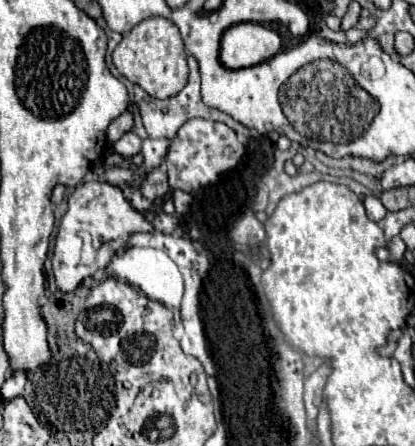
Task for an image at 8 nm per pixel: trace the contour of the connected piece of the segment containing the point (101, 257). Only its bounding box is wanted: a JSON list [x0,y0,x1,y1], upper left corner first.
[53,182,153,292]

